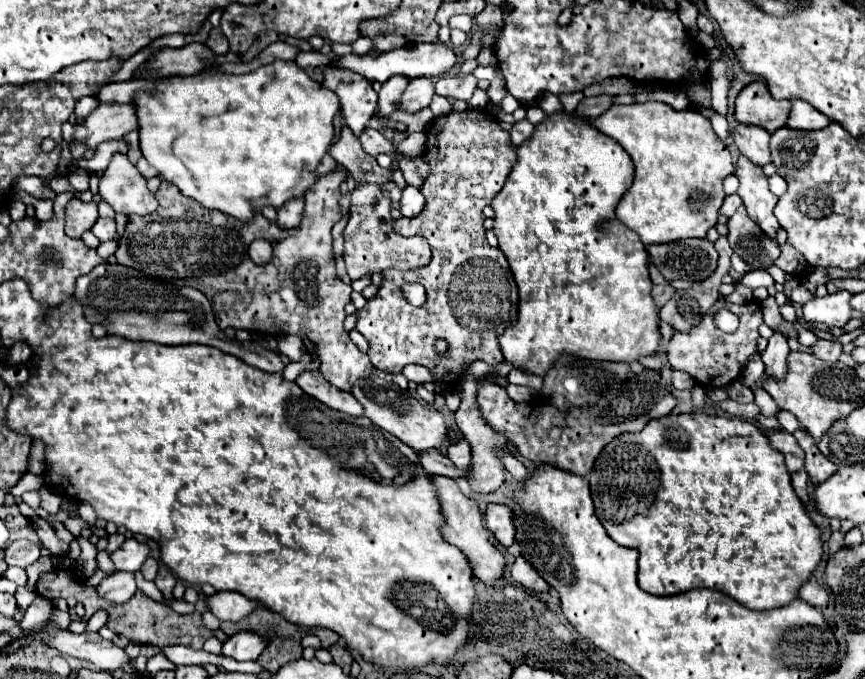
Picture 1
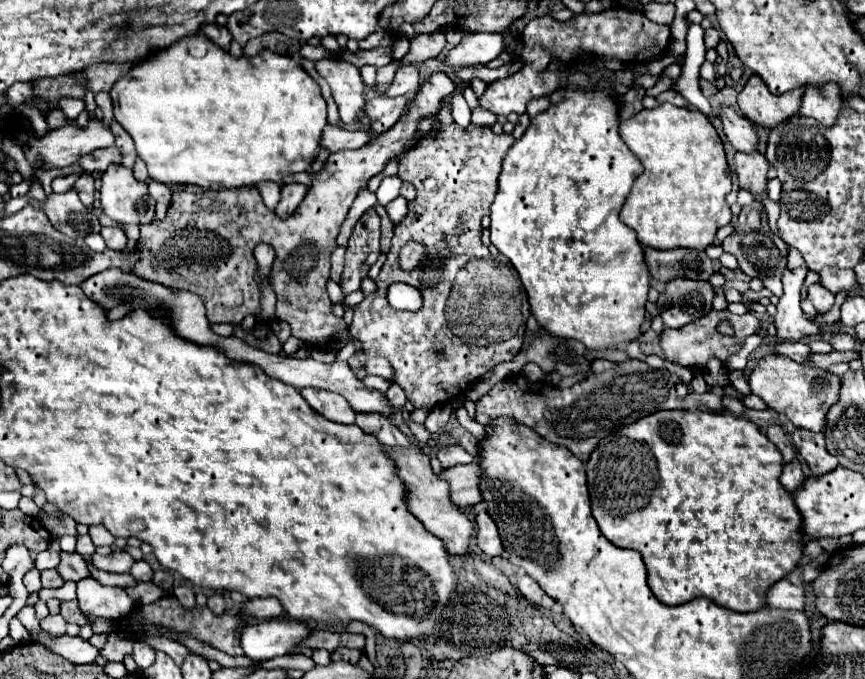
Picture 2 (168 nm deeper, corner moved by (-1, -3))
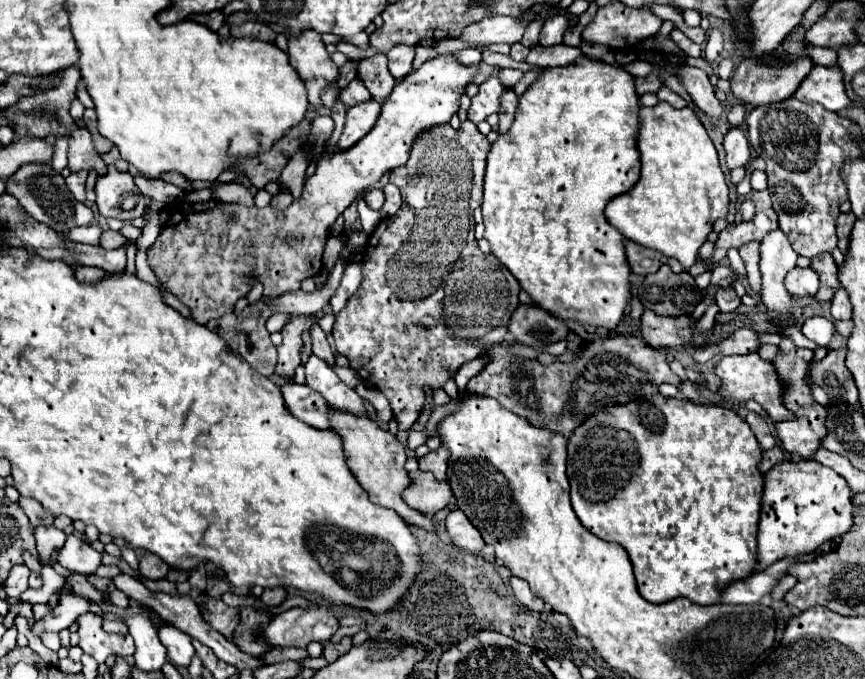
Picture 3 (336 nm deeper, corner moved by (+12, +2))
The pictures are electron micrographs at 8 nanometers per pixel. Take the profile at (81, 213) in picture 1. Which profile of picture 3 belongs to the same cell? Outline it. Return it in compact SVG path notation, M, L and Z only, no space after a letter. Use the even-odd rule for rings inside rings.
M26 164L16 174L12 174L6 182L6 192L16 196L20 206L42 224L48 224L52 230L68 234L74 226L88 226L92 222L92 210L84 206L82 202L74 200L74 196L68 192L64 178L56 172L52 172L50 164Z

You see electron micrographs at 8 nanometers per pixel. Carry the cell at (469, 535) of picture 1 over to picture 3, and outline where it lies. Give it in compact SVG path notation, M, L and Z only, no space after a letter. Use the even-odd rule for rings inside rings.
M332 408L332 412L330 412L330 428L342 436L344 452L348 456L348 466L350 466L352 472L356 472L354 476L358 478L362 488L368 492L368 496L374 504L398 512L412 526L424 528L428 532L436 532L436 526L434 526L432 518L424 516L422 512L416 512L402 498L404 488L410 486L410 476L404 468L406 446L394 434L390 434L388 430L382 430L374 420L356 418L356 416L338 412L336 408Z

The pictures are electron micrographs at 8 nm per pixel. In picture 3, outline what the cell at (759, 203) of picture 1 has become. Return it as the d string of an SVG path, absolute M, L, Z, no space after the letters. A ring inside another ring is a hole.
M730 128L730 132L724 136L724 150L726 150L726 164L730 170L746 166L750 160L750 146L740 128Z

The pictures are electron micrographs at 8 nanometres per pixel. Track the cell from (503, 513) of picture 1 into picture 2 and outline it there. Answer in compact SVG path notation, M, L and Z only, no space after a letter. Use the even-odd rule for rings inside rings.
M481 511L477 513L475 517L475 523L477 523L477 547L489 555L489 557L495 557L495 555L501 555L503 553L503 545L501 545L501 539L499 539L499 533L497 533L497 527L493 525L493 519Z

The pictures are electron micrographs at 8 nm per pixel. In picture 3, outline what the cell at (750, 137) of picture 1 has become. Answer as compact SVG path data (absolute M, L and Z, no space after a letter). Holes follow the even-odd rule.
M684 66L678 78L680 78L682 86L688 90L688 94L692 96L694 104L696 104L704 114L708 114L710 118L720 118L720 116L724 114L718 98L716 98L714 92L712 92L712 84L710 84L710 80L708 80L708 74L706 74L704 70Z

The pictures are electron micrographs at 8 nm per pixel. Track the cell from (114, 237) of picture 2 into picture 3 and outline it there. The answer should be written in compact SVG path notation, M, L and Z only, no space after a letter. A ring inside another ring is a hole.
M104 230L102 236L100 236L100 246L102 246L102 248L118 248L118 246L122 246L124 242L126 242L126 238L120 236L120 234L114 232L114 230Z

